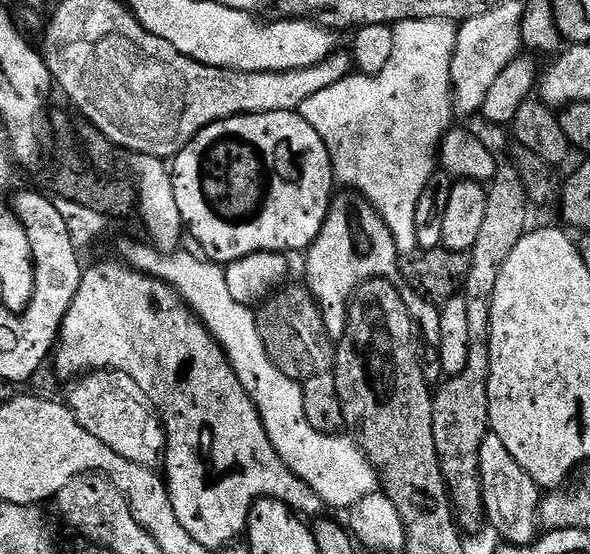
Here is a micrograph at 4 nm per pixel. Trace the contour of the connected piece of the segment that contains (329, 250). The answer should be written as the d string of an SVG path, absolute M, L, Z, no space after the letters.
M353 189L343 190L331 199L324 225L304 258L304 285L318 303L328 337L335 341L342 338L348 322L346 309L361 283L369 279L387 279L397 284L400 279L400 256L390 230L378 210Z

